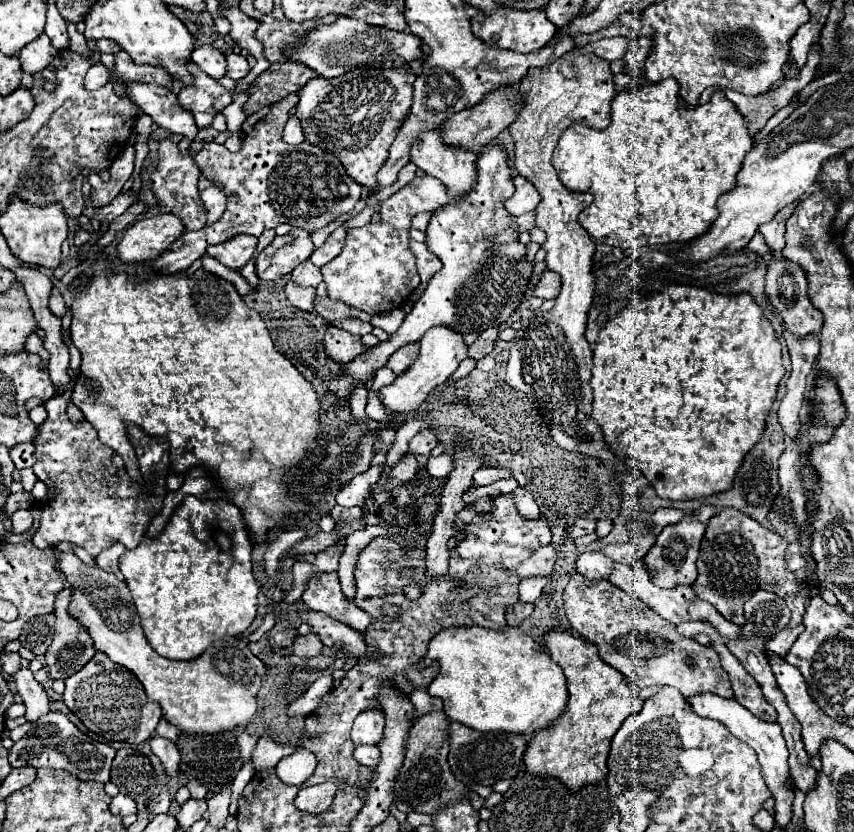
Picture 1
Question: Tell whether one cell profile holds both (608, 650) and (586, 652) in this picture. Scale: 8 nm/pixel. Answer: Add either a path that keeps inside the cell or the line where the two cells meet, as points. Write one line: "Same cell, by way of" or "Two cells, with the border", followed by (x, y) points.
Two cells, with the border (572, 630), (581, 639), (586, 639), (589, 643), (596, 645), (599, 657), (607, 665), (622, 673), (631, 689), (638, 691)

